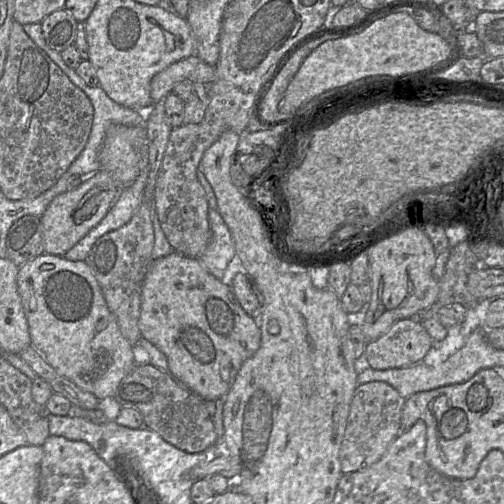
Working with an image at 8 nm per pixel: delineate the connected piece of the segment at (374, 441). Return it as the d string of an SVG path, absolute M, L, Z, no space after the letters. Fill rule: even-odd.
M386 382L359 384L352 399L347 426L340 449L343 474L359 471L376 463L391 442L401 433L401 412L405 399Z

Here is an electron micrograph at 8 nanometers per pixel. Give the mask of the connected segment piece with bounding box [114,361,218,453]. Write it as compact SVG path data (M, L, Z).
M145 362L137 363L122 379L114 398L122 406L138 410L144 424L165 441L189 453L204 452L214 446L218 437L205 399L177 382L169 371Z

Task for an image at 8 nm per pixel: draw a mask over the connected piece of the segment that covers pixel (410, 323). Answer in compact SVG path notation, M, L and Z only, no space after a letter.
M405 318L365 347L365 359L371 368L386 370L421 363L433 339L419 318Z

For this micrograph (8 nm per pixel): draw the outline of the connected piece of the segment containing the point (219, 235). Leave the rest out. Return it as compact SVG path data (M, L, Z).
M199 166L196 174L207 195L209 204L208 221L212 231L210 243L198 259L213 276L223 279L229 262L236 254L235 245L228 226L218 211L213 188Z

